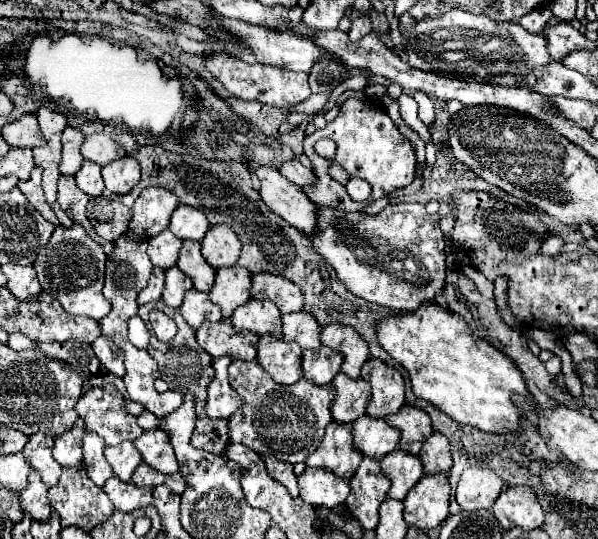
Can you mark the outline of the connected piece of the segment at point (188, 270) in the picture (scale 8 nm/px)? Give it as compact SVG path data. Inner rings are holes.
M183 242L177 266L193 280L195 290L209 292L215 282L215 270L211 270L211 266L207 266L207 262L199 250L201 250L199 242Z

